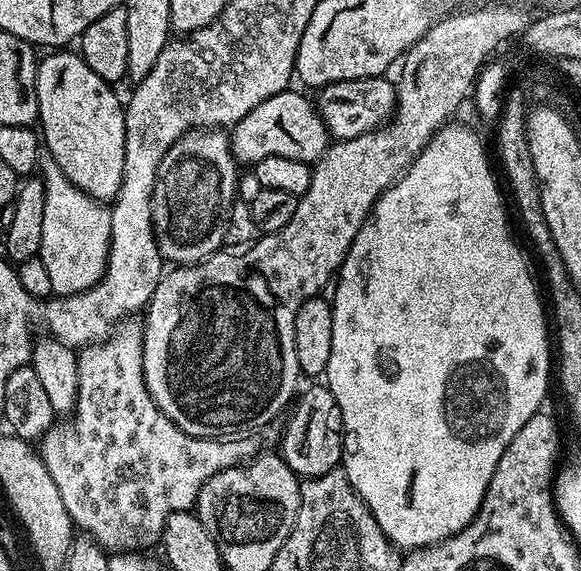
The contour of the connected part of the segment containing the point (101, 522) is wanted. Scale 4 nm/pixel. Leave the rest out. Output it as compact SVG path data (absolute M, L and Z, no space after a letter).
M125 319L106 340L85 348L76 359L76 408L70 419L57 420L38 442L39 455L46 471L50 471L50 479L58 486L58 495L62 495L62 503L66 503L73 526L109 554L159 546L170 515L189 512L210 478L251 461L262 449L256 435L237 435L231 439L191 437L182 427L166 419L144 382L143 346L143 324L136 319Z

